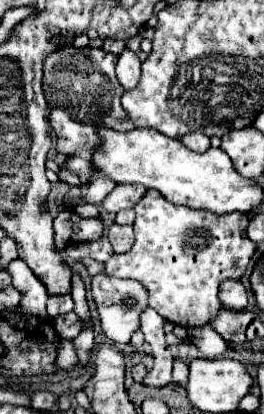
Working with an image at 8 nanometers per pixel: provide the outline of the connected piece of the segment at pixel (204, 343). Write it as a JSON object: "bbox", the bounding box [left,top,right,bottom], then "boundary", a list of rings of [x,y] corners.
{"bbox":[187,325,229,357],"boundary":[[[211,325],[193,327],[187,331],[189,331],[189,341],[197,345],[203,357],[225,357],[225,353],[229,351],[227,341]]]}

